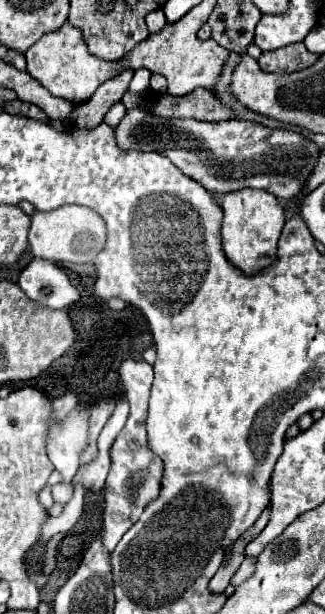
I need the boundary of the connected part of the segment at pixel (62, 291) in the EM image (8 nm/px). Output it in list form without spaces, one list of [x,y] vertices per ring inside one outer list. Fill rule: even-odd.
[[[34,259],[18,277],[18,285],[30,301],[46,309],[66,309],[80,299],[80,293],[70,283],[64,269],[58,265]]]

